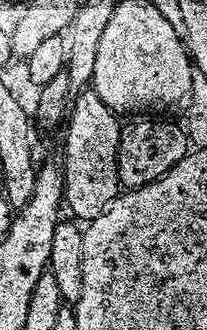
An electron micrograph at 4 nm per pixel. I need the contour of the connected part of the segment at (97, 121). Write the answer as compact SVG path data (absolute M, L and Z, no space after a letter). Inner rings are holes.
M86 91L78 95L74 102L68 128L70 127L70 163L68 162L68 207L79 217L82 223L89 223L106 214L107 209L118 200L120 196L120 182L118 180L118 148L122 142L123 126L118 125L119 114L111 112L100 95Z

